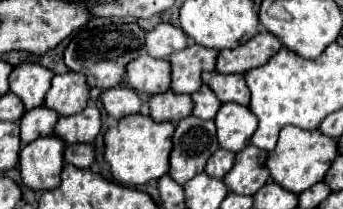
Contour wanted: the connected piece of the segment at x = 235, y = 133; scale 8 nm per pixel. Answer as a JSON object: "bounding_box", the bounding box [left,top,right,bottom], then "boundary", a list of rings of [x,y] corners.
{"bounding_box":[214,104,258,152],"boundary":[[[222,104],[214,124],[218,128],[218,144],[224,150],[240,152],[246,148],[246,140],[252,138],[258,122],[252,112],[240,104]]]}

